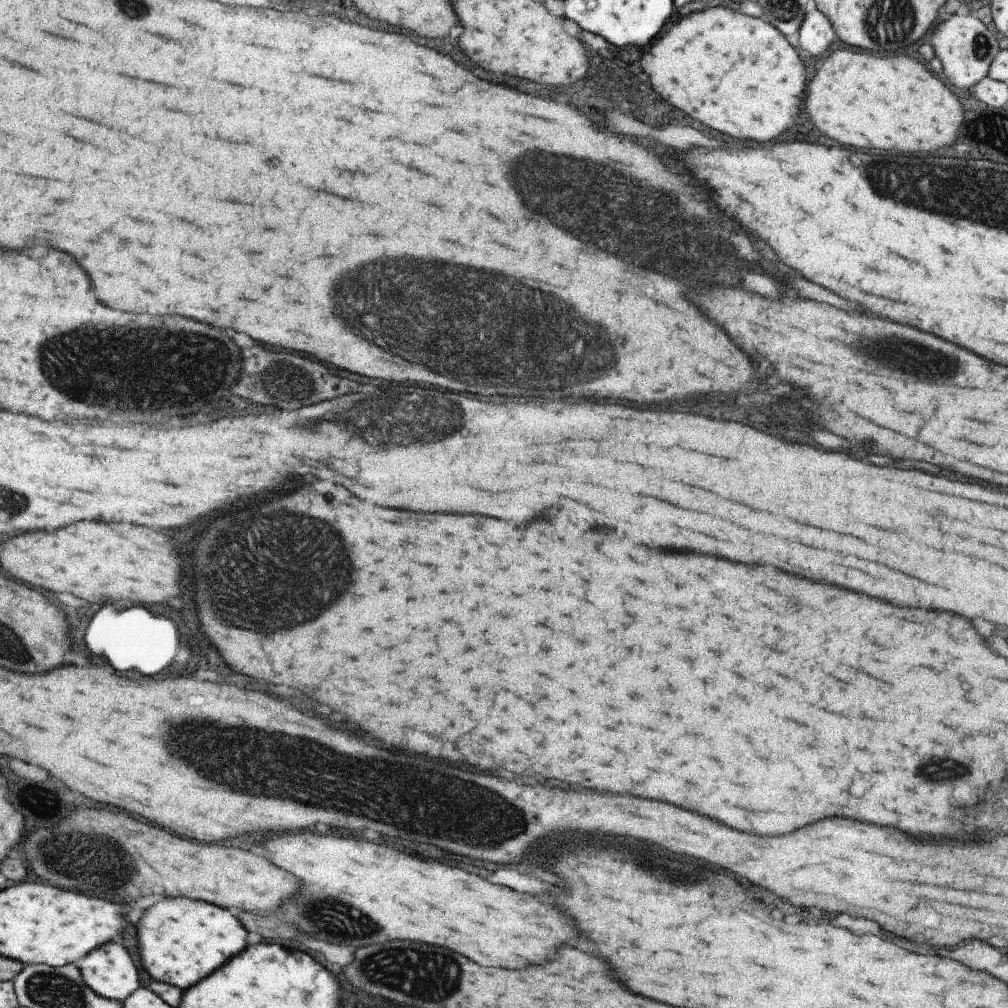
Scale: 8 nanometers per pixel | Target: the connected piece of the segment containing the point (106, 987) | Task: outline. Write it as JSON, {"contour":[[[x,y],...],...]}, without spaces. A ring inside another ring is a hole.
{"contour":[[[106,942],[106,945],[93,950],[83,960],[77,961],[75,964],[81,969],[83,980],[87,986],[90,986],[91,990],[94,990],[99,996],[111,1001],[123,1002],[139,986],[135,964],[123,946],[117,942]]]}

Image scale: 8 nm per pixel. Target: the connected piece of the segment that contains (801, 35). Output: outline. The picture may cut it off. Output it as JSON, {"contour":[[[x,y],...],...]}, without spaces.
{"contour":[[[815,8],[805,13],[796,31],[799,48],[813,56],[823,54],[829,48],[829,44],[835,40],[835,34],[827,18],[821,12],[817,12]]]}

